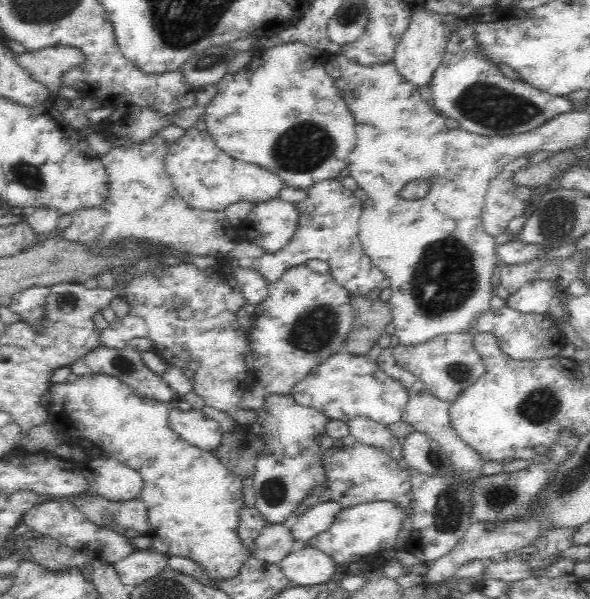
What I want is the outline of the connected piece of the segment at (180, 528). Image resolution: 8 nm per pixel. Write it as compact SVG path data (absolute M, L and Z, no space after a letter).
M82 373L65 382L50 382L47 393L50 395L48 405L58 404L66 424L74 430L66 435L69 442L82 447L87 459L114 457L140 473L142 488L139 498L148 507L146 535L151 540L150 550L168 557L190 558L212 580L234 578L244 562L252 559L238 534L240 510L244 507L245 497L242 479L210 451L192 447L173 433L167 420L174 402L158 402L136 396L119 378L104 373Z

